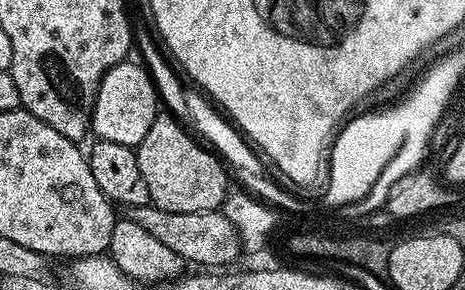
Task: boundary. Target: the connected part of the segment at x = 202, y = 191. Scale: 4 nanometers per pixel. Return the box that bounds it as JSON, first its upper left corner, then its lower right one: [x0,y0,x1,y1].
[136,114,231,214]

